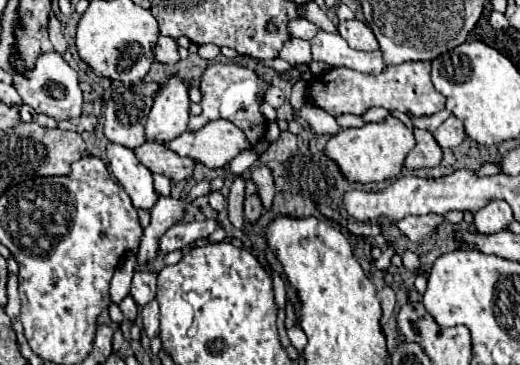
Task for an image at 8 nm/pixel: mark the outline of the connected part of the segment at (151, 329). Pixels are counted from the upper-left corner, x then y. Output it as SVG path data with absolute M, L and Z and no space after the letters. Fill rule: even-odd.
M153 299L151 303L147 303L143 307L143 327L145 327L145 333L153 339L155 335L159 335L159 303L157 299Z

